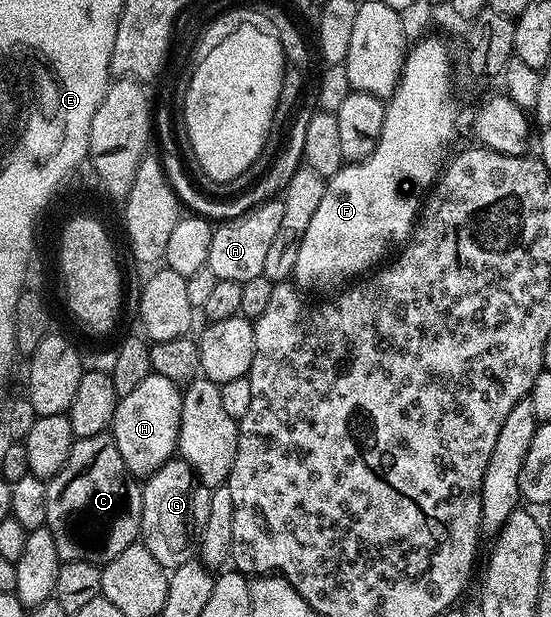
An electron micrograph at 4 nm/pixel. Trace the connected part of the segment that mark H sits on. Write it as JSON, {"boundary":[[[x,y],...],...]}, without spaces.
{"boundary":[[[151,372],[128,395],[118,398],[112,422],[112,436],[120,451],[120,459],[135,478],[151,477],[164,463],[178,453],[182,389],[164,379],[164,375]]]}

